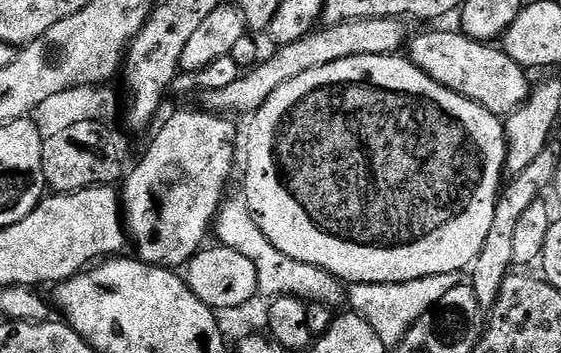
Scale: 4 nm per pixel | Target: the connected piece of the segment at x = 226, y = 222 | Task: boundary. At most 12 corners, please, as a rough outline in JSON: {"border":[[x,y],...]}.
{"border":[[245,196],[216,212],[218,243],[257,269],[258,293],[337,308],[342,281],[283,254]]}

